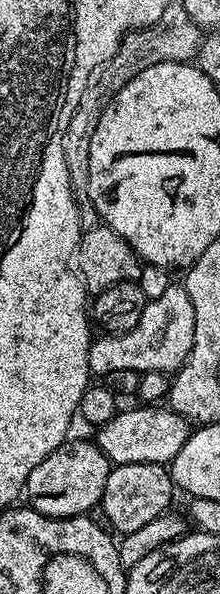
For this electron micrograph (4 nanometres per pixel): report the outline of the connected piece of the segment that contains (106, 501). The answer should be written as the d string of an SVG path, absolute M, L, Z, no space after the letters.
M117 463L106 477L106 489L100 498L99 510L104 511L108 518L107 526L113 532L120 531L121 536L129 535L173 506L172 491L172 472L165 464Z

